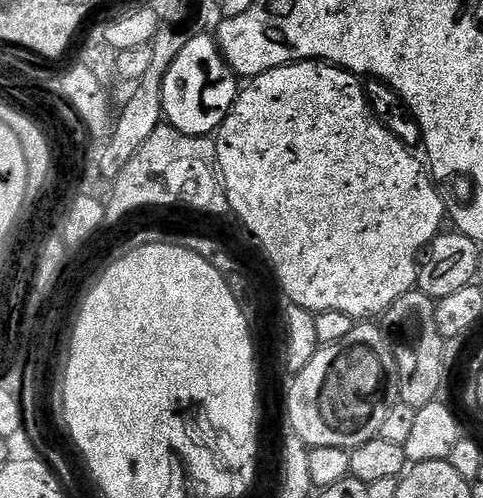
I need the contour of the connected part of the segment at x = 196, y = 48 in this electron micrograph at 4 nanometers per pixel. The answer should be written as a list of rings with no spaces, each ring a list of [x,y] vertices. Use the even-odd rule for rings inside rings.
[[[208,32],[192,37],[175,55],[175,63],[163,79],[163,117],[175,131],[192,137],[216,134],[227,119],[239,92],[239,78],[221,54],[221,47]]]

